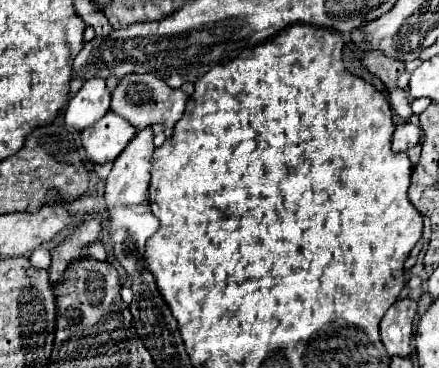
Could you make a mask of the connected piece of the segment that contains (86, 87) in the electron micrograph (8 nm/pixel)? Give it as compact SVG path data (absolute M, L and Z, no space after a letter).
M90 79L82 85L76 97L68 103L66 125L72 129L86 129L110 111L111 93L106 89L104 79Z

